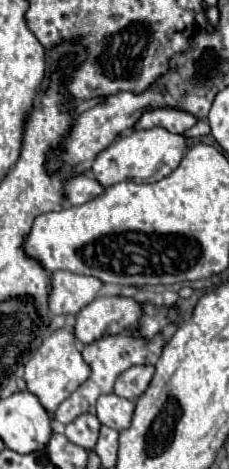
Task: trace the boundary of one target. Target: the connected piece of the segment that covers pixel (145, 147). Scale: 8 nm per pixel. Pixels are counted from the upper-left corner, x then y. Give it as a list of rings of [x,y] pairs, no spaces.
[[[164,128],[130,130],[118,136],[118,140],[114,140],[106,150],[102,150],[96,156],[92,164],[92,172],[102,186],[112,186],[118,182],[128,182],[128,180],[136,184],[148,184],[154,180],[162,180],[170,172],[174,172],[184,152],[186,152],[186,138],[180,134],[170,134]]]

